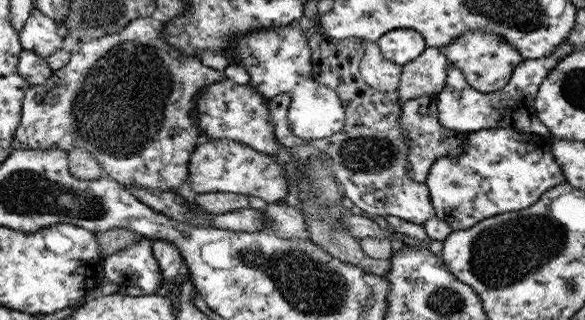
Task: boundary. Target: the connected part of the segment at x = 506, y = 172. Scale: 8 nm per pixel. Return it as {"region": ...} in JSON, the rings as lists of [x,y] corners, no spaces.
{"region":[[[491,128],[470,133],[462,148],[465,148],[465,151],[460,155],[447,155],[435,160],[425,181],[427,186],[430,186],[431,201],[434,202],[437,219],[447,221],[455,231],[469,230],[481,220],[504,213],[528,209],[538,203],[543,194],[558,187],[560,183],[566,183],[562,165],[554,156],[549,137],[542,138],[507,128]]]}

